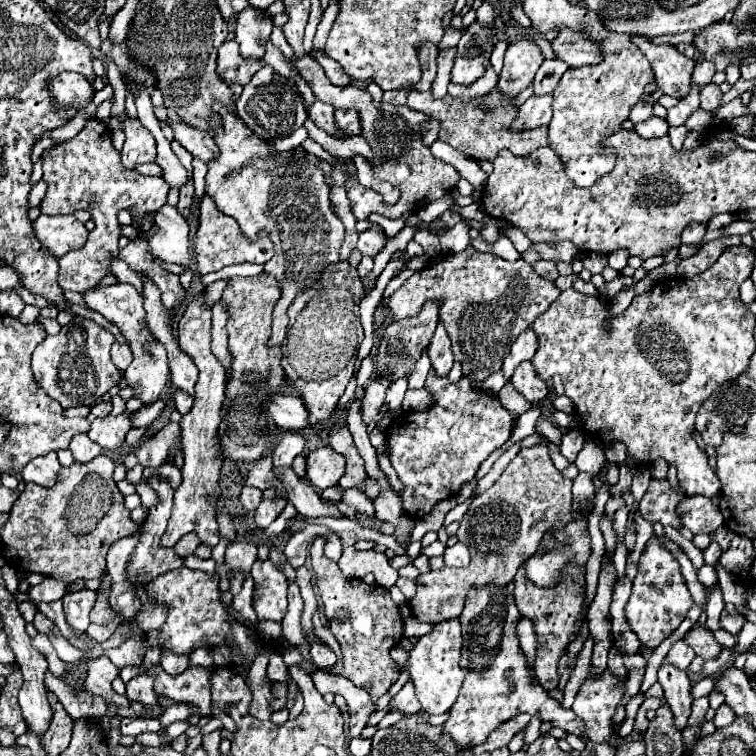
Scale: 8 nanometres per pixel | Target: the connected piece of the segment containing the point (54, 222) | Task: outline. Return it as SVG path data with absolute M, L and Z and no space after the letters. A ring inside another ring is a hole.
M39 215L33 223L37 239L55 255L63 257L71 249L79 249L87 243L87 227L75 219L75 215Z

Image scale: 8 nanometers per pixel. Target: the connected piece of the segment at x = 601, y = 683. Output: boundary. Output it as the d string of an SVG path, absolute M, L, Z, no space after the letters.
M609 671L601 679L587 679L575 697L573 713L585 723L585 735L593 743L609 741L615 723L611 721L617 703L623 699L625 685Z

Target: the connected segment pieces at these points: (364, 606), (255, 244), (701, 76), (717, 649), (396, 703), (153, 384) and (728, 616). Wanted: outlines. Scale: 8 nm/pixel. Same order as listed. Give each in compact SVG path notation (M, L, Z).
M317 537L309 553L329 629L339 641L343 653L343 657L333 667L333 673L341 673L355 687L367 689L371 699L377 701L399 677L397 665L389 657L389 651L403 639L403 617L399 615L399 609L385 587L347 579L339 565L323 555L323 547L325 539Z
M211 195L203 197L201 203L201 217L199 217L199 229L195 233L195 259L197 259L197 273L200 276L207 275L211 272L217 272L224 267L237 265L241 263L265 263L273 257L273 243L269 241L267 233L259 233L257 241L249 241L237 221L233 221L233 217L225 217L223 213L219 213L219 209L215 207L215 201Z
M699 63L697 67L695 67L695 71L693 71L693 83L699 87L699 89L703 89L705 85L709 85L711 83L711 77L715 75L715 65L713 63Z
M695 625L689 635L685 637L685 643L693 647L695 655L701 659L717 659L721 653L721 645L713 637L713 633L707 627Z
M407 681L407 685L391 699L391 707L403 711L405 715L413 715L413 713L419 713L419 711L421 711L419 701L417 701L417 697L415 697L413 681Z
M115 283L115 285L85 291L83 301L85 301L87 309L101 313L109 323L113 323L125 335L125 339L127 339L127 343L133 351L133 363L123 373L129 387L135 387L137 397L141 401L157 401L165 383L167 383L167 379L169 379L169 363L167 363L165 347L153 337L153 333L147 327L143 297L137 293L137 289L133 285Z
M727 611L721 613L721 627L731 635L739 635L743 623L745 623L745 617L739 613L727 613Z

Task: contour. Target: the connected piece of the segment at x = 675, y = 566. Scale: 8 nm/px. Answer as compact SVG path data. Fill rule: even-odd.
M651 537L639 557L637 575L633 579L633 591L625 605L625 619L639 641L655 641L655 647L665 641L685 619L687 611L693 607L691 593L681 575L681 567L671 551L661 545L657 537Z

